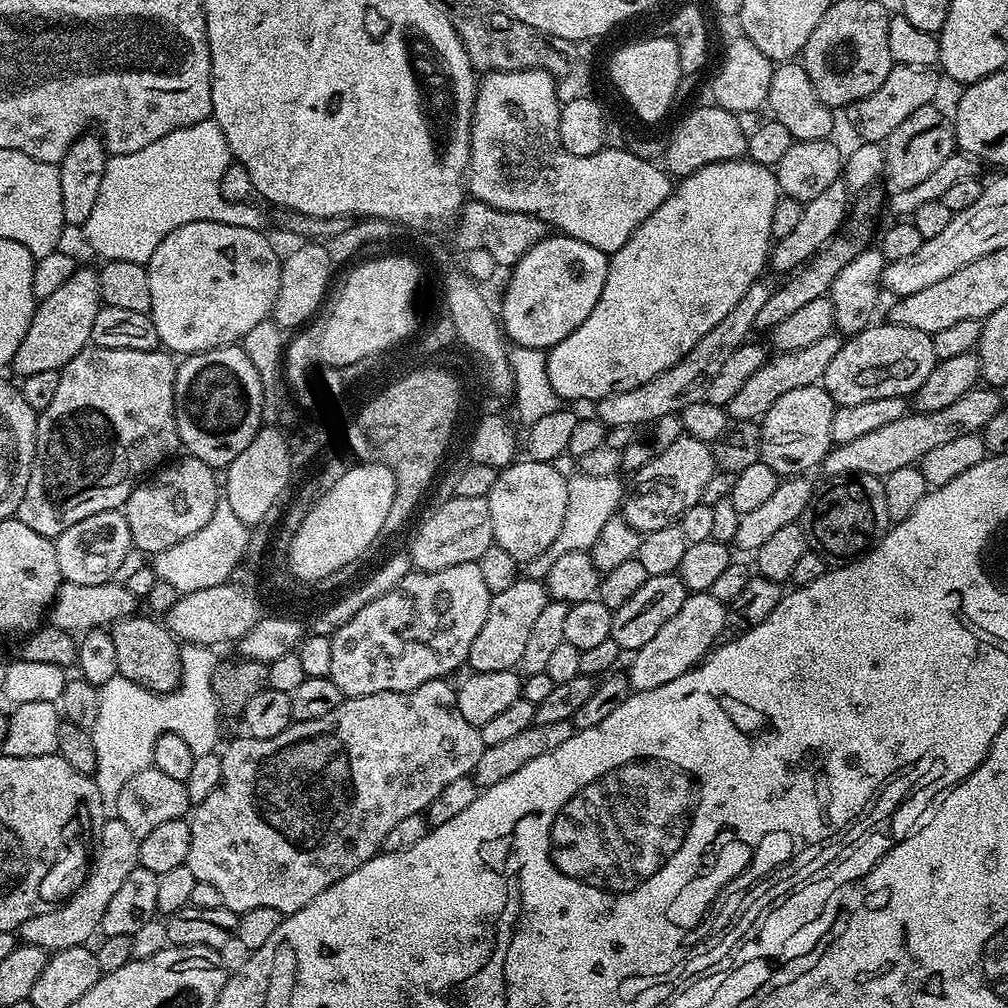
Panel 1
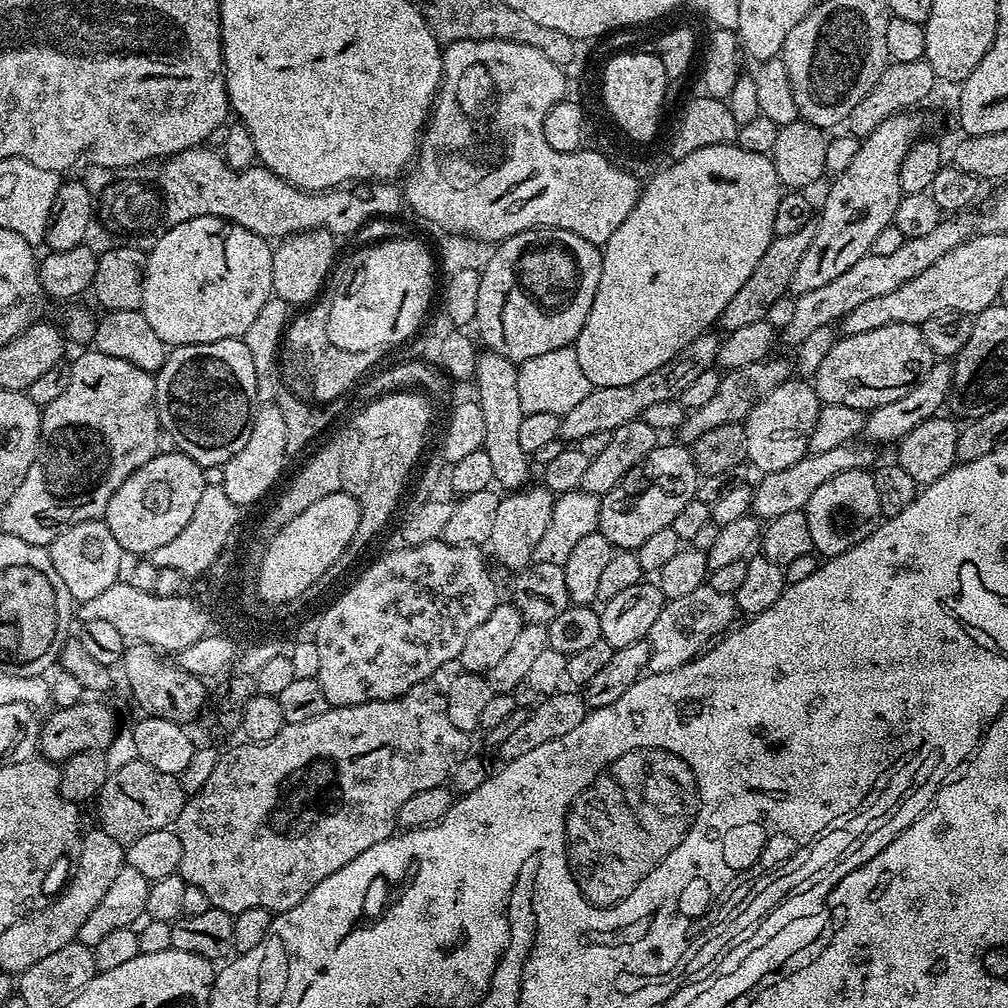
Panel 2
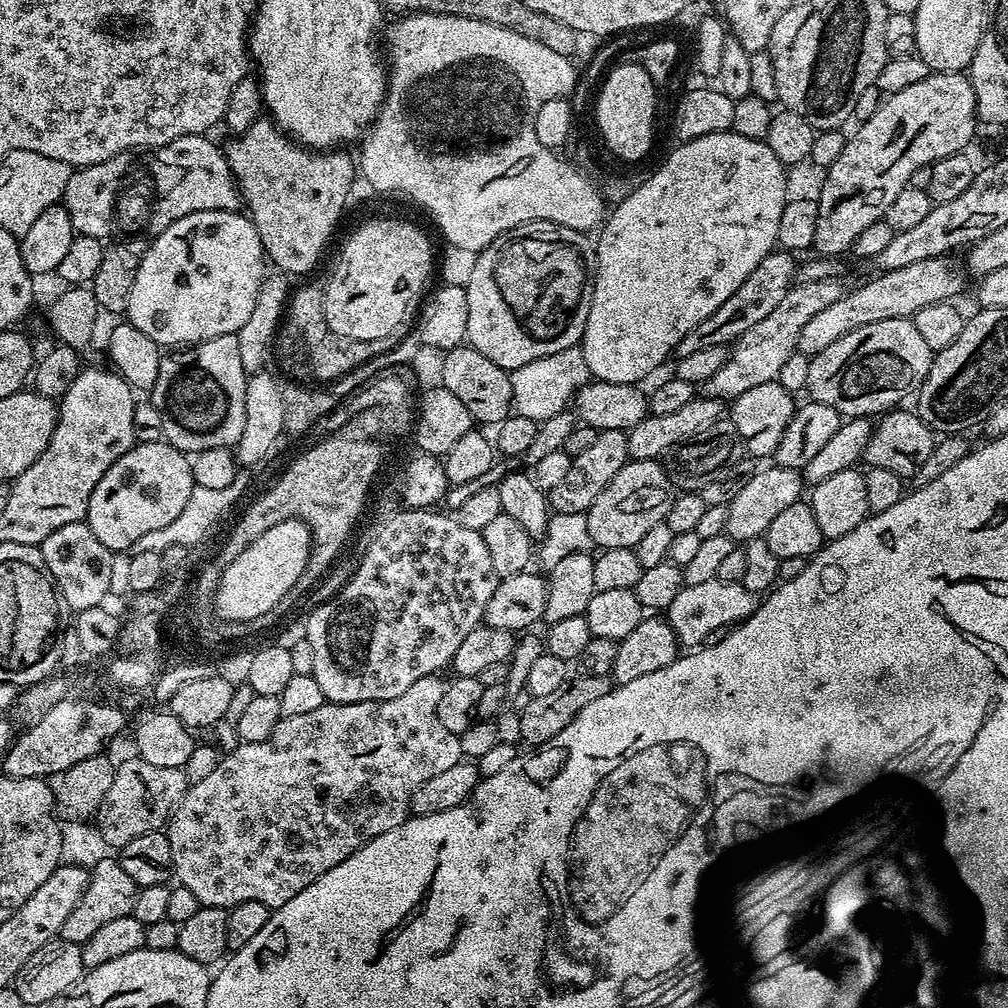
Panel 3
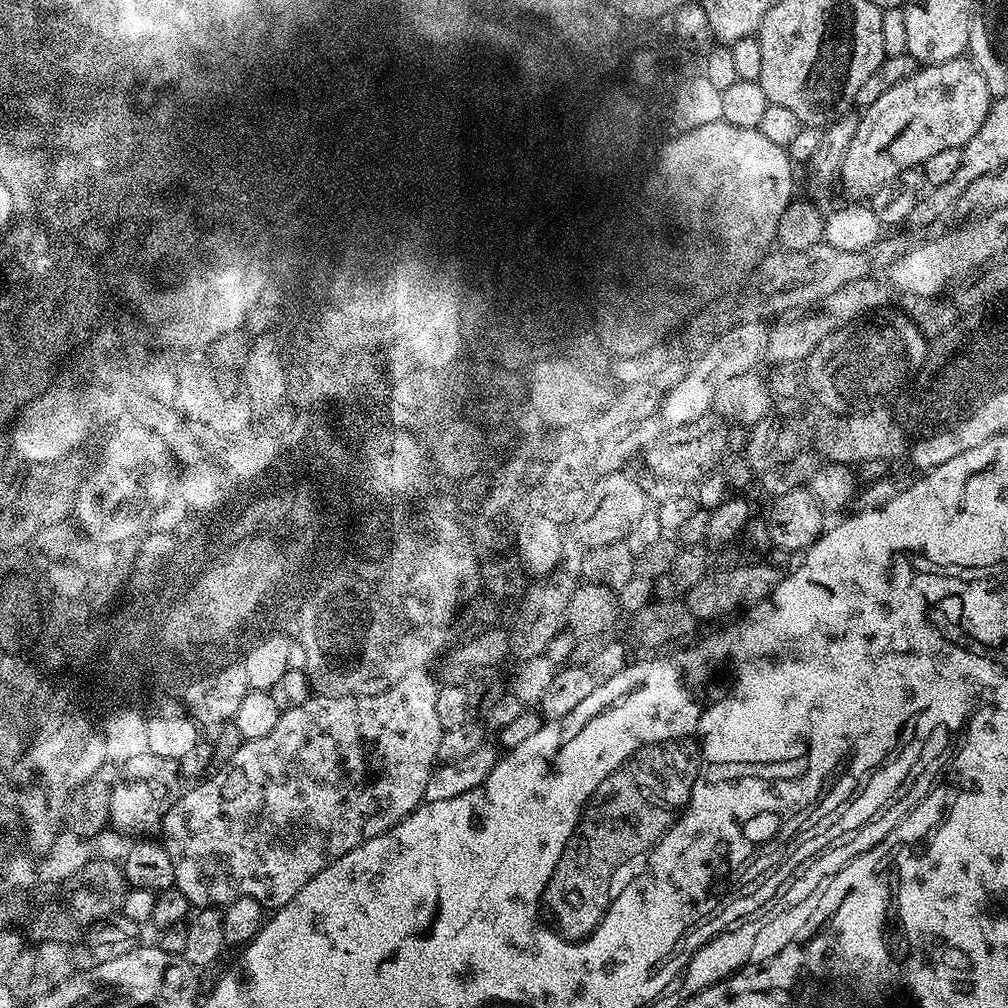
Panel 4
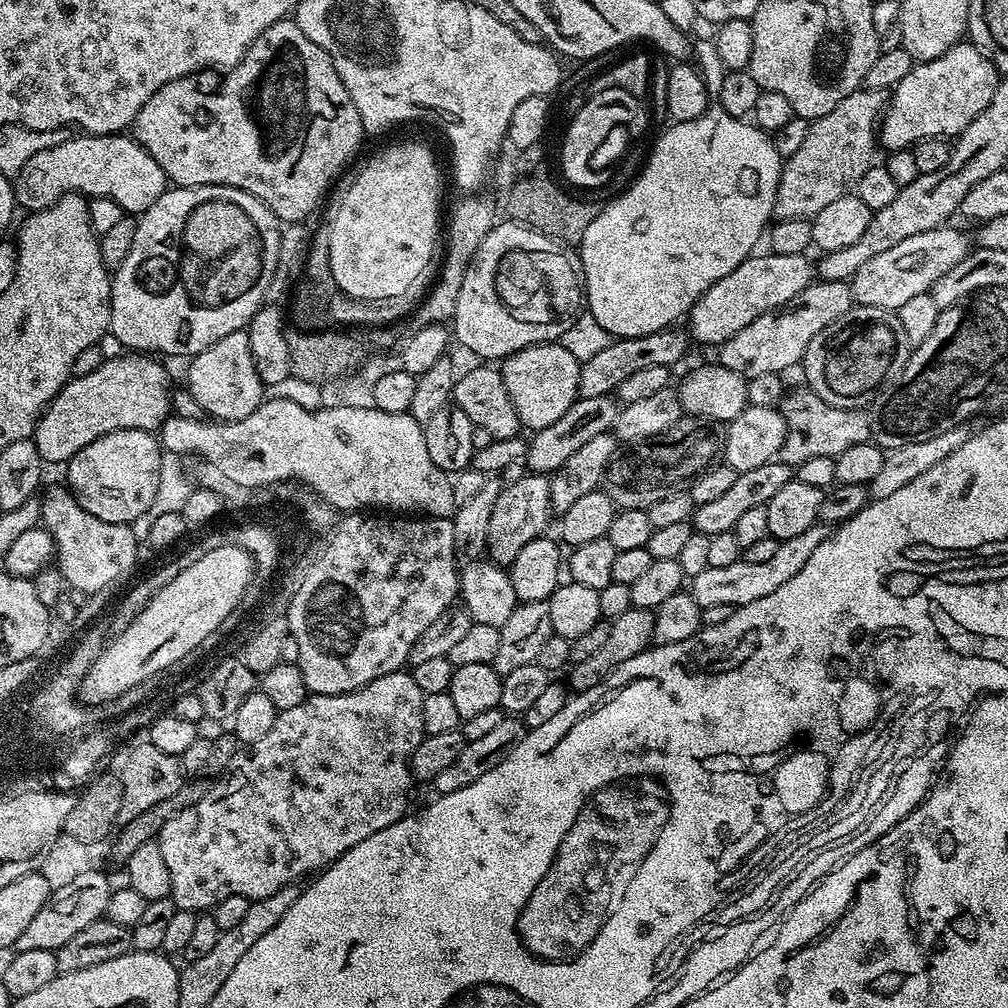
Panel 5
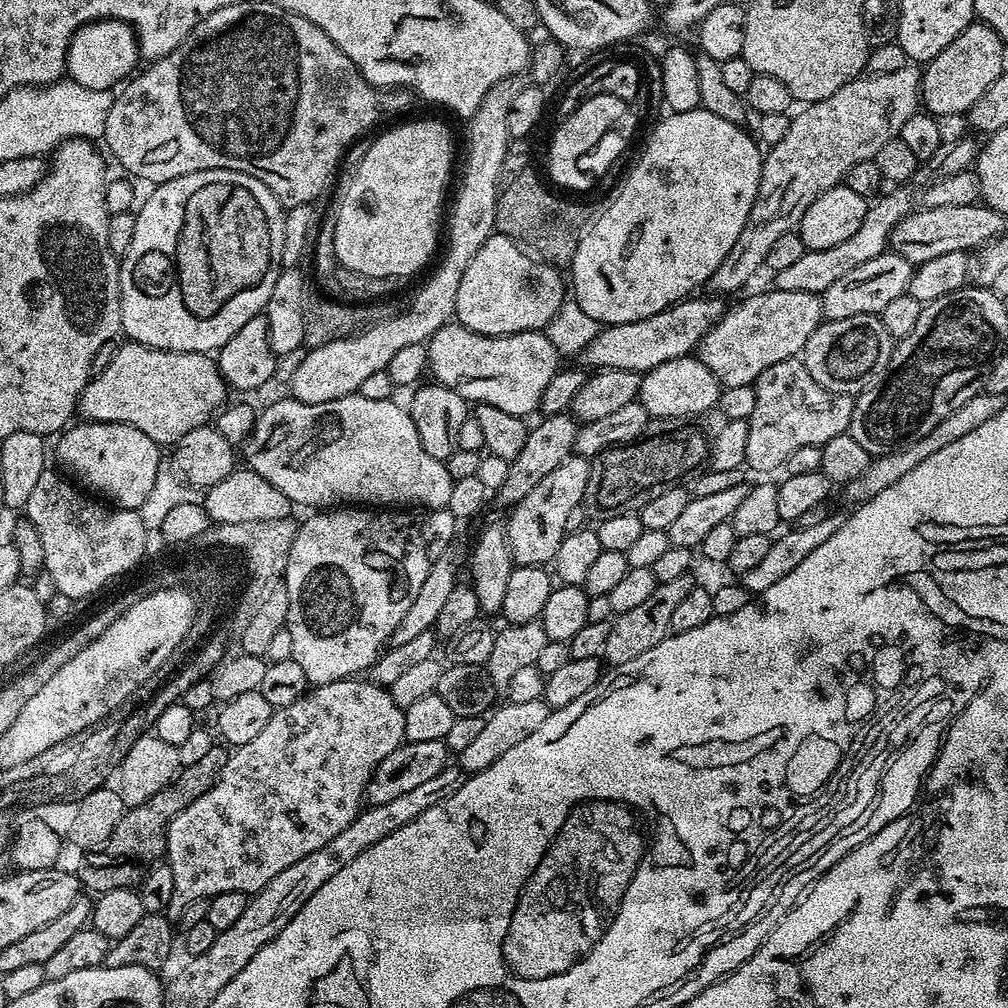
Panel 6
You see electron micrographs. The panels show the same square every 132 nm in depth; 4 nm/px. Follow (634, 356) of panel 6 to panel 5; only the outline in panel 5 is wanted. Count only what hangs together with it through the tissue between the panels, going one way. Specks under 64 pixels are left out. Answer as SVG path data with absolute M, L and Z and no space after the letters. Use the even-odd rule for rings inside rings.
M771 250L765 253L765 256L747 256L738 270L730 270L726 278L718 278L718 282L694 302L686 317L686 328L695 343L697 340L700 344L713 346L724 344L734 338L738 330L750 326L754 318L762 318L762 314L790 303L814 283L814 264L808 261L807 255L778 254Z

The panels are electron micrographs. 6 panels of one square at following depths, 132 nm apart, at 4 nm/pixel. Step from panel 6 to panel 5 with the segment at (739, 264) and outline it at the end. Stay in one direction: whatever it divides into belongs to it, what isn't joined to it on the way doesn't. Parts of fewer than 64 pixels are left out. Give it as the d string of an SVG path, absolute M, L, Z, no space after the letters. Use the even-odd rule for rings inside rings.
M861 87L854 94L842 98L830 114L822 114L822 118L809 123L802 147L787 157L780 169L778 194L772 211L776 220L811 220L818 210L855 189L858 178L873 167L872 155L878 149L878 125L885 107L885 93Z

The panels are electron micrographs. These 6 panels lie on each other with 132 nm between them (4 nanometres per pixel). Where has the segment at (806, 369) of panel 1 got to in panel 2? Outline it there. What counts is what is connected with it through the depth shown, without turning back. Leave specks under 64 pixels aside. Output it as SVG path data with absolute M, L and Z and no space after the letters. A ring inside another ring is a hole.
M769 358L762 362L754 362L751 366L738 366L738 370L727 370L721 375L718 382L718 391L710 397L710 402L701 408L693 408L684 417L684 421L678 429L679 439L684 442L691 442L702 438L706 430L714 430L717 426L726 426L727 424L739 424L744 421L754 410L754 406L770 390L778 390L782 382L793 379L794 364L791 359L776 360Z

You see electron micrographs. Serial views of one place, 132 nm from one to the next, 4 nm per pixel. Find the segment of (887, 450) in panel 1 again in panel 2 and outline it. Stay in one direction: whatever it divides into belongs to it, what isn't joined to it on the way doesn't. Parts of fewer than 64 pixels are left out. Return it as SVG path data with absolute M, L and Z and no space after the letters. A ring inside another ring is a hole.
M853 442L834 446L834 450L809 452L807 456L794 462L794 466L786 466L786 470L763 473L759 477L760 481L757 479L752 489L751 515L767 522L778 518L778 514L790 514L790 510L803 510L810 502L810 494L814 494L814 490L818 490L822 482L830 482L834 474L859 468L871 469L877 463L876 452L877 449L867 442Z

